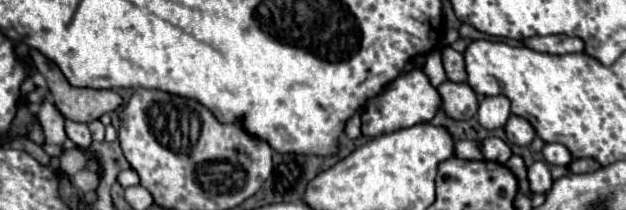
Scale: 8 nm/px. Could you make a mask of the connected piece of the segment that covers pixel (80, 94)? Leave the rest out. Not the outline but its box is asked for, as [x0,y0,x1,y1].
[31,50,121,122]

